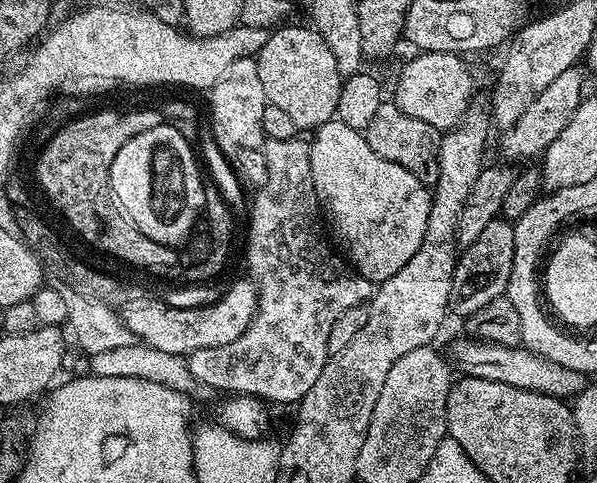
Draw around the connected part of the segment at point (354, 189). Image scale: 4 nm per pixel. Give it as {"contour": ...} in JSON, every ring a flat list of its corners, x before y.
{"contour":[[336,119,313,130,310,158,314,193,329,224,334,224,339,239,346,244,349,264,375,283,396,275,424,243,431,190,412,171,380,159,359,130]]}

